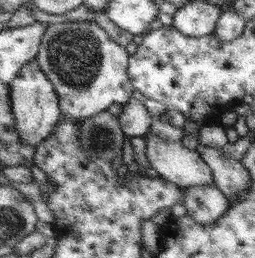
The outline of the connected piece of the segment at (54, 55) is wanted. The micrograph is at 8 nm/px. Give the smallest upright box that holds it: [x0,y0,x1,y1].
[34,20,135,121]

